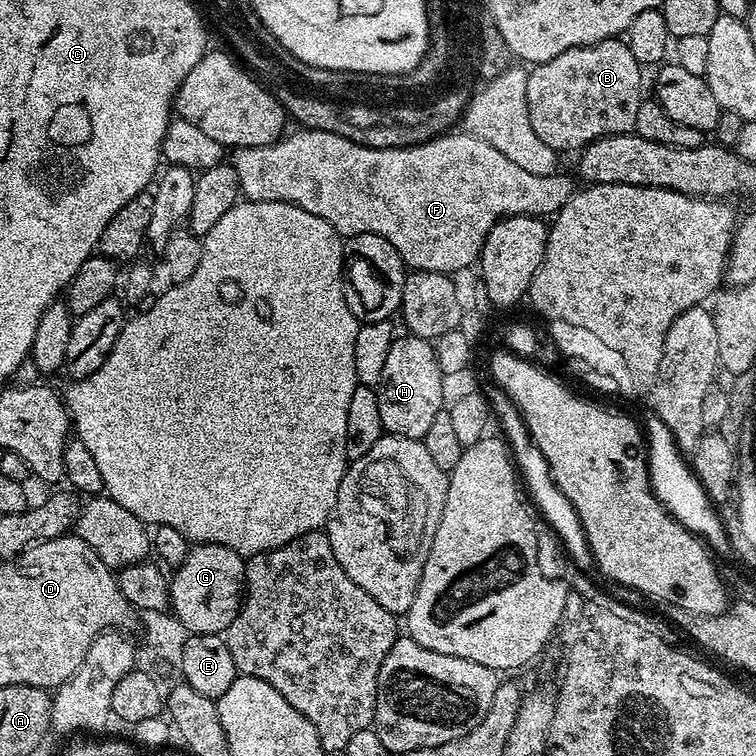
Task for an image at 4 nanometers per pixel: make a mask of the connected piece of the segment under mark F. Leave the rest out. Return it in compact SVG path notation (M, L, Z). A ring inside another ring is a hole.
M301 127L296 132L289 131L287 135L276 141L274 144L266 146L254 146L253 148L237 148L231 153L230 163L236 168L240 179L239 195L245 200L257 200L258 202L286 202L287 204L297 204L302 210L330 222L334 230L339 232L341 237L357 236L363 232L378 234L386 238L398 250L398 254L404 259L405 265L409 269L418 272L442 272L445 274L457 274L463 268L468 268L477 263L480 258L480 251L490 234L490 230L499 220L505 216L539 216L548 218L560 212L562 206L577 191L577 183L562 172L555 172L550 175L530 174L527 170L522 170L517 163L506 158L505 154L490 146L489 142L472 135L467 130L452 130L445 135L437 136L422 144L410 145L404 148L376 149L364 146L358 142L351 141L350 138L339 136L336 133L326 133L325 130L314 130Z

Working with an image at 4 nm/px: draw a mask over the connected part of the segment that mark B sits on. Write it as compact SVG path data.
M620 38L571 48L550 62L535 65L526 82L526 106L535 133L557 154L571 148L583 150L604 136L629 135L635 129L642 99L640 72L642 65Z

